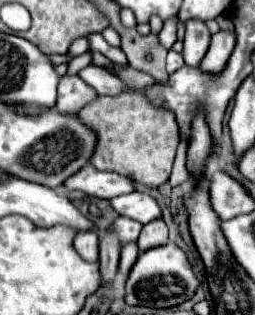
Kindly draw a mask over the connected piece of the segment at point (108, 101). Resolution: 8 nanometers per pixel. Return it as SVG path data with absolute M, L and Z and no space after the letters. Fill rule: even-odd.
M131 66L123 68L117 76L123 80L121 94L97 96L77 114L77 118L97 136L97 144L89 162L97 170L115 171L139 184L157 188L169 180L175 150L179 144L179 126L175 122L175 114L163 106L155 106L147 98L145 86L155 84L153 76Z

